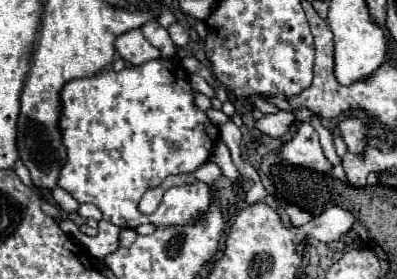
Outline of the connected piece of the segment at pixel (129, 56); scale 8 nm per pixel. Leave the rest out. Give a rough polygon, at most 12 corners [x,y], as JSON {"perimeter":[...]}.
{"perimeter":[[141,29],[119,35],[115,49],[131,65],[161,57]]}

